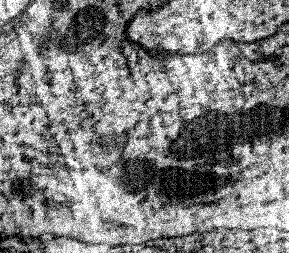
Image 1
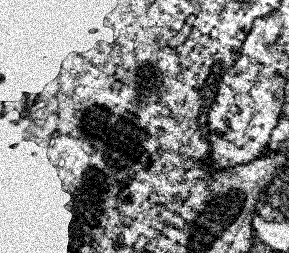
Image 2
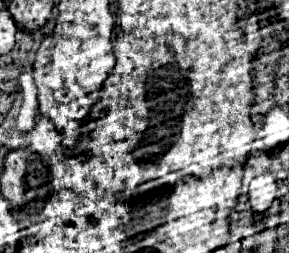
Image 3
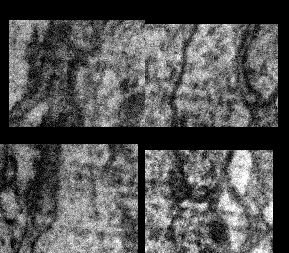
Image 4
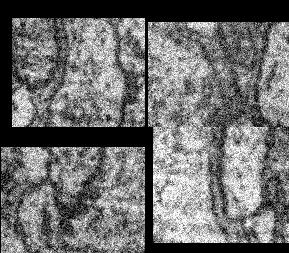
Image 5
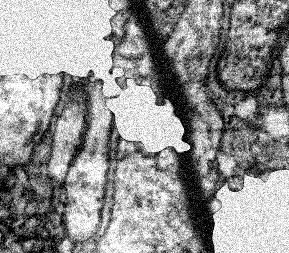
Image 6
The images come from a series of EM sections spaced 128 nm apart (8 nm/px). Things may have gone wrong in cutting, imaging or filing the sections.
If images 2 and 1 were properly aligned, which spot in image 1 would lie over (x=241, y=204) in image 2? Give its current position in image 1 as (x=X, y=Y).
(x=84, y=18)

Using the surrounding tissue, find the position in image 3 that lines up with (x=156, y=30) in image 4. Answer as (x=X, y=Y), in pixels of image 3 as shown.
(x=142, y=4)

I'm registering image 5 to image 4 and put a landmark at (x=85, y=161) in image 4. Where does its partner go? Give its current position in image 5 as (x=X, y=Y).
(x=200, y=142)

